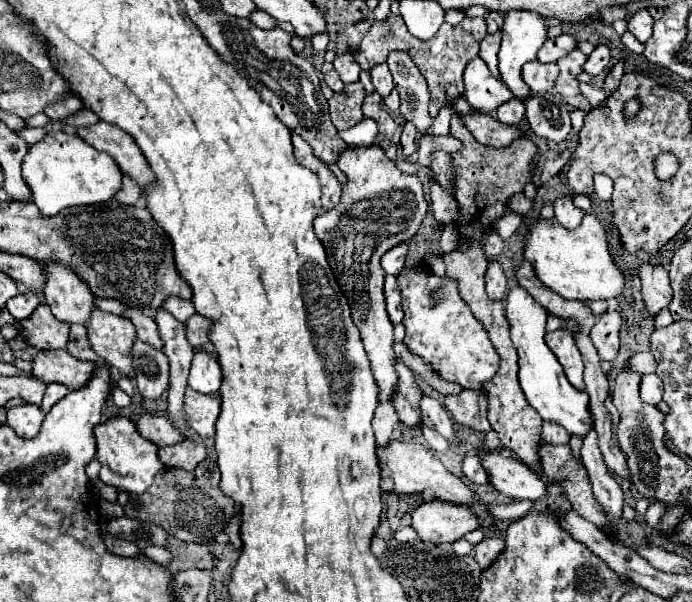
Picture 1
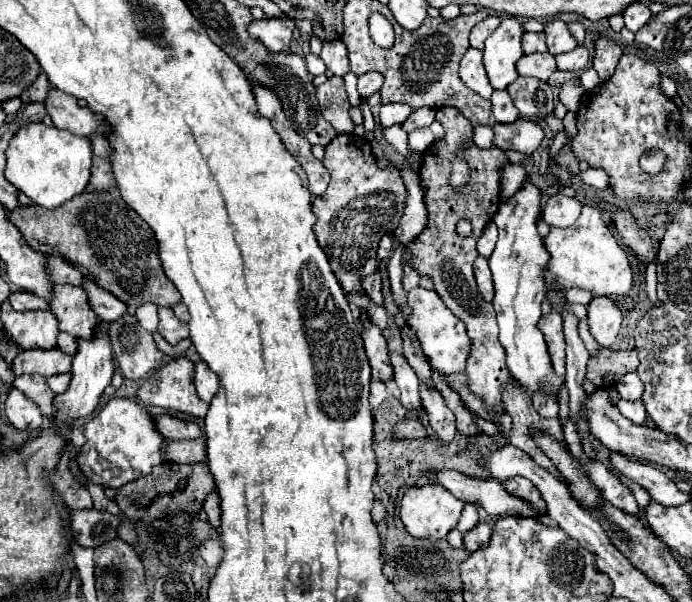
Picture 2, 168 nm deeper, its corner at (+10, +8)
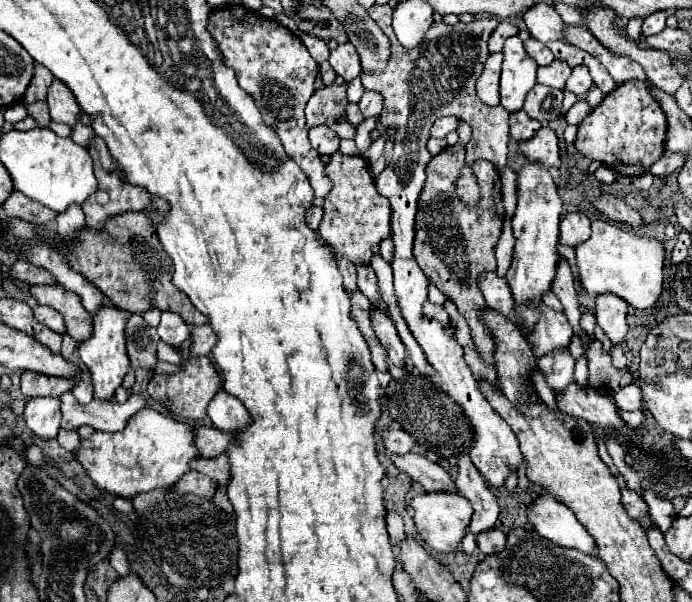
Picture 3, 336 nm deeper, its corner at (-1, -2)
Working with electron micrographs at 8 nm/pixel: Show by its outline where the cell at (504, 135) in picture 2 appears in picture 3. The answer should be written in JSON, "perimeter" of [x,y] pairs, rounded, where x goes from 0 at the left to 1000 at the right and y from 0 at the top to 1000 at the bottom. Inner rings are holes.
{"perimeter":[[[782,213],[773,229],[753,236],[750,249],[762,259],[767,269],[779,269],[788,279],[808,279],[811,262],[808,262],[808,239],[802,229],[802,219],[796,213]]]}

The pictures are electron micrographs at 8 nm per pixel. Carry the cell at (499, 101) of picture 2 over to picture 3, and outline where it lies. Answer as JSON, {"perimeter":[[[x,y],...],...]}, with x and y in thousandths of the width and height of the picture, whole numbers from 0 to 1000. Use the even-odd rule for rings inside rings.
{"perimeter":[[[756,183],[738,189],[736,196],[736,206],[738,206],[738,226],[747,233],[747,236],[756,236],[756,233],[764,233],[776,223],[776,216],[782,213],[782,206],[770,196],[764,196]]]}

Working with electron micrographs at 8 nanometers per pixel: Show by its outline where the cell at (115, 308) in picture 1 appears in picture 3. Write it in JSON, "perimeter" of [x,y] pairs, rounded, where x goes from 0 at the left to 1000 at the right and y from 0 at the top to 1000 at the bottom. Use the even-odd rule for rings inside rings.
{"perimeter":[[[25,432],[16,442],[13,458],[22,465],[33,465],[39,472],[79,472],[79,465],[74,465],[68,449],[56,449],[56,442],[45,442],[42,435],[33,432]]]}

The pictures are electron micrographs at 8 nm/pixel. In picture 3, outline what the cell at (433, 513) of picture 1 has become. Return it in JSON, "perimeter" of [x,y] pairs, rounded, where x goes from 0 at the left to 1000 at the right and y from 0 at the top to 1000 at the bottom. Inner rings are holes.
{"perimeter":[[[614,817],[594,831],[594,844],[600,847],[600,857],[597,857],[600,874],[620,910],[634,914],[634,917],[660,914],[660,904],[672,890],[672,880],[675,880],[675,874],[681,867],[681,854],[684,854],[675,827],[655,821],[655,817]]]}

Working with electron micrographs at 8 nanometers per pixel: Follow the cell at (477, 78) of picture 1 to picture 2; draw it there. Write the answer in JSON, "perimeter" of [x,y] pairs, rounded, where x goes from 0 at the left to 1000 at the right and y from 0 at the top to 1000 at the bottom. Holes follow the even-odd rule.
{"perimeter":[[[676,80],[673,90],[665,100],[665,130],[668,136],[685,150],[688,156],[694,156],[697,163],[708,163],[711,159],[711,143],[705,136],[699,106],[697,106],[697,86],[688,80]]]}

